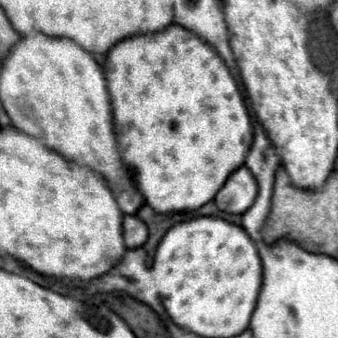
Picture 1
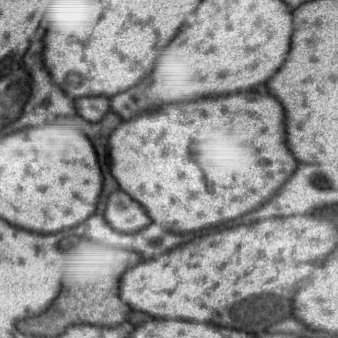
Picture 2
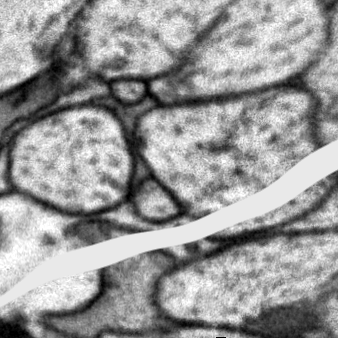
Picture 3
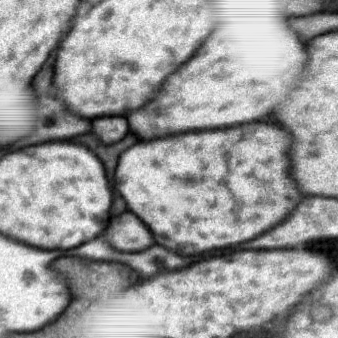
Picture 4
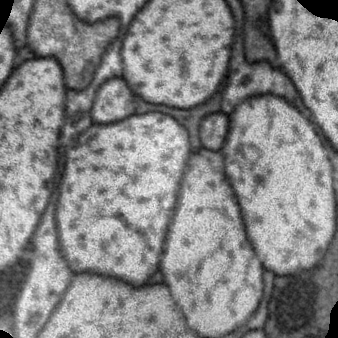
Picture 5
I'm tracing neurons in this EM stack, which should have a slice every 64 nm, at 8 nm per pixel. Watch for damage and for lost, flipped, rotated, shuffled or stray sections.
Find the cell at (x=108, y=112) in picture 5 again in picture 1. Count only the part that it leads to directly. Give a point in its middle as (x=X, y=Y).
(x=241, y=190)

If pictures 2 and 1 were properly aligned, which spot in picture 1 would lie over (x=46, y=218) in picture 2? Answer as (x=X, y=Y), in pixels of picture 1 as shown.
(x=248, y=271)

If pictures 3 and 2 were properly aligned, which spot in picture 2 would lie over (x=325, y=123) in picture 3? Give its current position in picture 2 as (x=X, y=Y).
(x=290, y=129)

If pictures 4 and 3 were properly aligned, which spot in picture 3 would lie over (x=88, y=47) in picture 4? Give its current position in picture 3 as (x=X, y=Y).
(x=108, y=15)

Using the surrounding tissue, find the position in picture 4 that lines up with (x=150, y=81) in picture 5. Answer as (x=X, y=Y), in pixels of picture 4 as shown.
(x=89, y=208)

